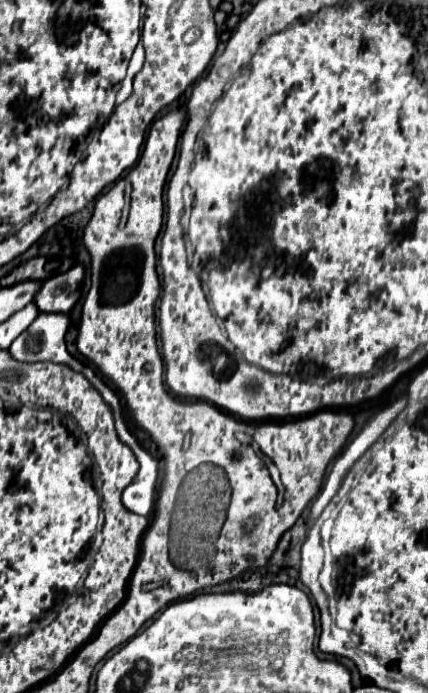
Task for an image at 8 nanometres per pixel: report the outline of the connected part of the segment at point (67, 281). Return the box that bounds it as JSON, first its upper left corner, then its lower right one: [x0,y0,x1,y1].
[33,265,85,313]

